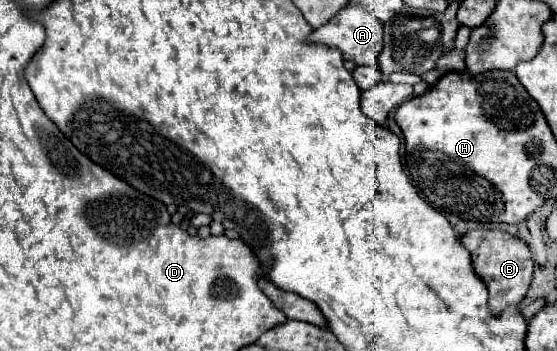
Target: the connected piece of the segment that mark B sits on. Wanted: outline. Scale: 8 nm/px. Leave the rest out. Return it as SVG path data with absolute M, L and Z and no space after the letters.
M471 230L461 238L461 244L471 252L473 268L489 288L489 310L499 316L507 306L517 306L531 284L533 258L527 244L503 230Z

